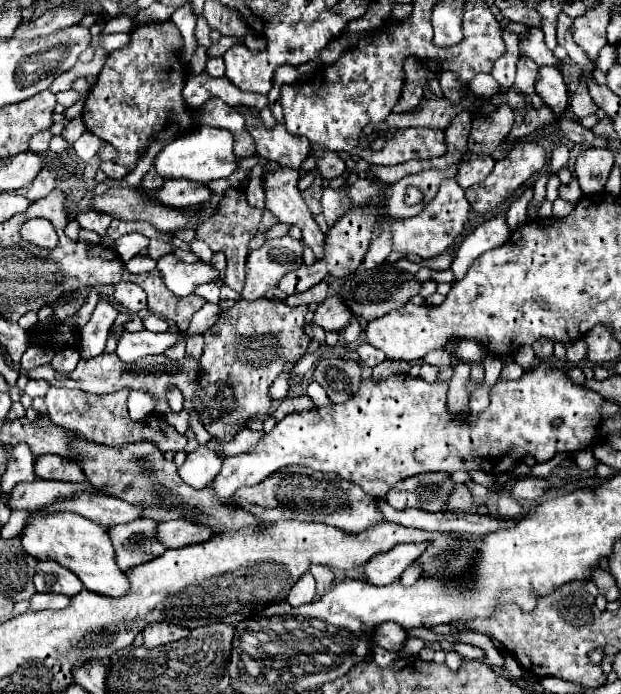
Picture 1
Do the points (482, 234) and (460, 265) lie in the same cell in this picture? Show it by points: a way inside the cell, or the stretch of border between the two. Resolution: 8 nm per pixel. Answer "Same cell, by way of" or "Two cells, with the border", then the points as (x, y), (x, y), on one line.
Same cell, by way of (469, 250)

